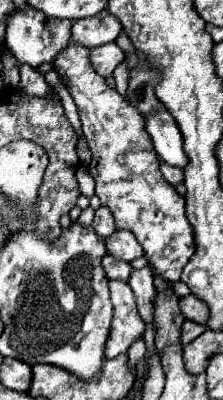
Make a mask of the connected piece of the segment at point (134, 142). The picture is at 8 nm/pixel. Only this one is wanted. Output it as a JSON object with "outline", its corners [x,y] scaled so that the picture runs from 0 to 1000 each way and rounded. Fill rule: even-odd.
{"outline":[[[323,103],[233,163],[260,188],[296,198],[296,218],[350,268],[368,323],[413,378],[395,423],[430,453],[430,488],[457,513],[493,518],[520,573],[574,573],[610,588],[700,688],[762,708],[807,703],[816,668],[870,633],[870,578],[834,548],[825,493],[726,448],[717,398],[655,338],[628,278],[439,193],[404,163],[404,123]]]}

